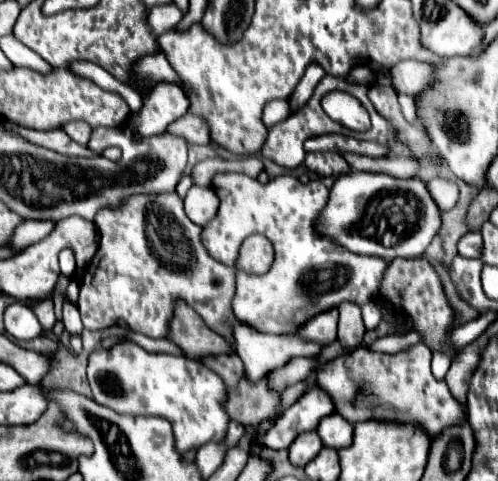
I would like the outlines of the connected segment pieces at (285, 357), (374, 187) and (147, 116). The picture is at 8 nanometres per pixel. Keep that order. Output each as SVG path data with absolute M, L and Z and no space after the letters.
M234 323L234 327L232 327L232 335L234 335L234 343L236 343L236 347L238 347L238 357L242 359L242 363L244 363L244 369L246 369L246 373L248 373L248 377L252 379L252 381L256 381L256 379L260 379L260 377L264 377L268 371L272 371L272 369L278 369L278 367L284 367L288 361L292 361L294 357L314 357L314 355L318 355L320 351L322 351L322 347L324 345L320 345L320 343L314 343L314 341L306 341L306 339L302 339L302 337L298 337L298 335L282 335L282 337L278 337L278 335L264 335L264 333L254 333L254 329L250 329L250 327L246 327L246 325L236 325Z
M352 171L336 179L330 189L330 199L322 211L316 227L342 247L362 253L384 257L392 261L396 257L412 259L424 255L430 241L438 235L442 225L442 213L432 199L424 181L396 179L386 173L358 173Z
M160 81L144 101L144 107L130 115L128 127L134 135L152 137L164 133L170 123L174 123L178 117L184 117L186 113L188 97L184 97L184 91L172 83Z

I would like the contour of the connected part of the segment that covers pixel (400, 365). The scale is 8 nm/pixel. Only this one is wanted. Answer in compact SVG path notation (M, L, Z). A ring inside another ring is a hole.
M422 343L394 355L373 352L364 347L364 351L356 349L326 363L324 369L318 373L316 381L318 387L322 387L332 397L336 411L350 423L369 419L415 422L422 425L430 433L430 437L436 437L448 425L464 421L464 411L462 405L458 405L458 401L446 389L446 383L434 379L430 371L430 359L432 353ZM370 363L374 365L370 367Z

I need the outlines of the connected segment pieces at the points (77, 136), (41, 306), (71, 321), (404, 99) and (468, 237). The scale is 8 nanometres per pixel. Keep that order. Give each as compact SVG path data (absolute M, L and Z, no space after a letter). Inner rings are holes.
M70 121L70 123L64 123L62 129L68 133L68 137L80 145L86 145L88 143L88 123L76 123L76 121Z
M44 299L44 301L40 301L40 303L34 303L32 309L34 309L34 315L38 317L42 329L44 329L44 331L52 331L54 323L56 323L56 315L54 315L54 303L52 303L52 299Z
M68 299L64 301L64 307L62 307L62 321L64 321L64 327L68 329L70 335L80 335L80 331L84 329L76 305L72 305Z
M396 91L396 95L398 95L398 103L400 103L400 107L402 107L404 117L406 117L408 121L416 121L416 105L414 105L414 97L404 95L404 93L400 93L400 91Z
M466 233L457 245L458 254L466 259L478 259L482 255L482 235Z

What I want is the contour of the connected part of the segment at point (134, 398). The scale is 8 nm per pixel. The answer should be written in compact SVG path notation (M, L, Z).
M124 341L116 343L110 349L96 349L90 353L88 381L92 387L94 401L98 405L106 405L126 415L156 415L168 419L180 453L198 449L206 441L222 441L226 435L226 425L230 421L226 417L226 411L222 409L222 401L226 399L226 385L214 371L204 367L200 361L192 361L188 357L164 355L164 353L148 353L142 347Z

